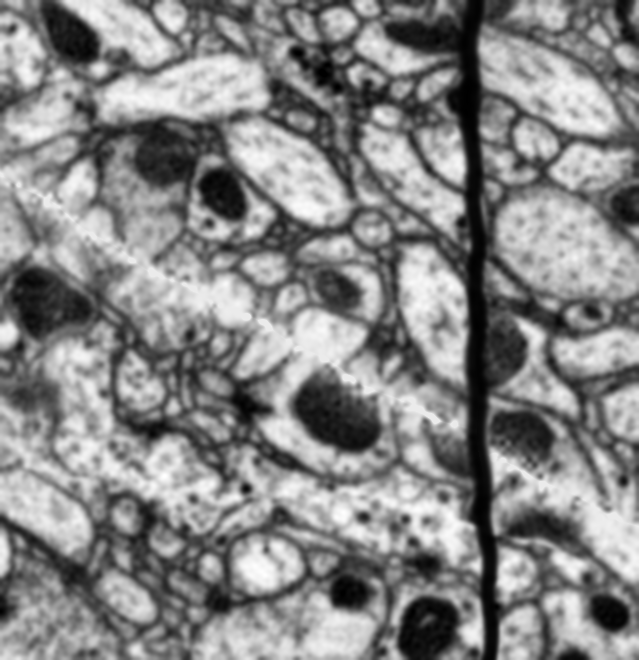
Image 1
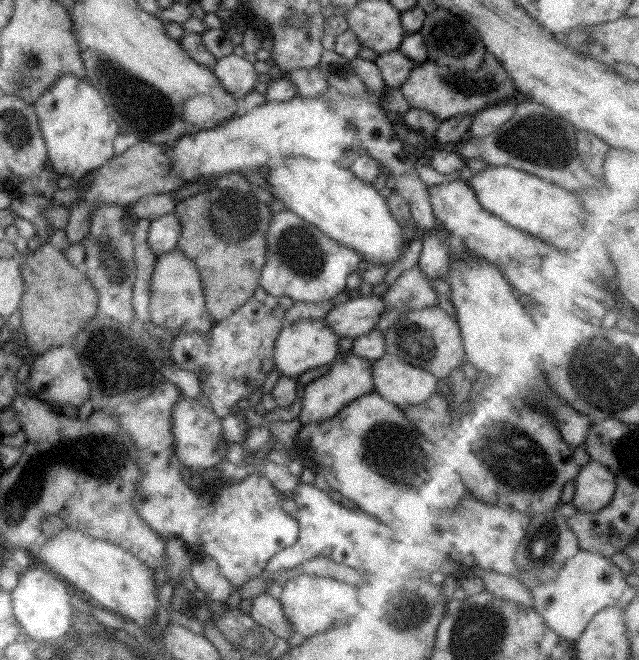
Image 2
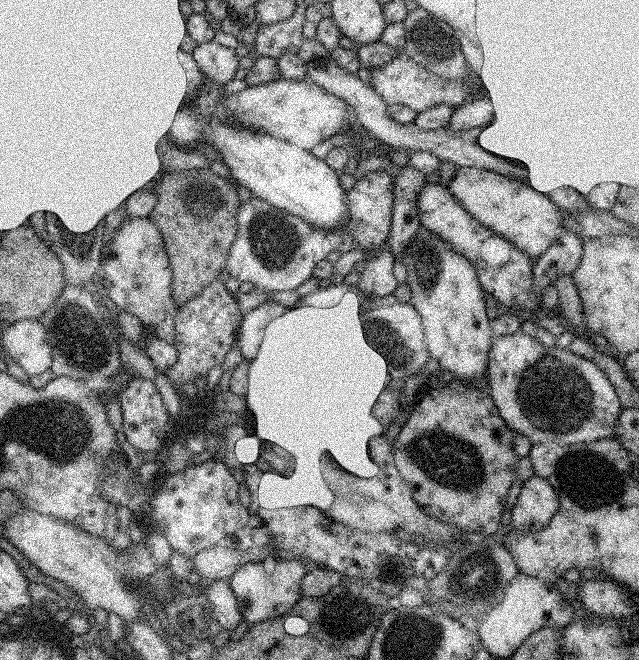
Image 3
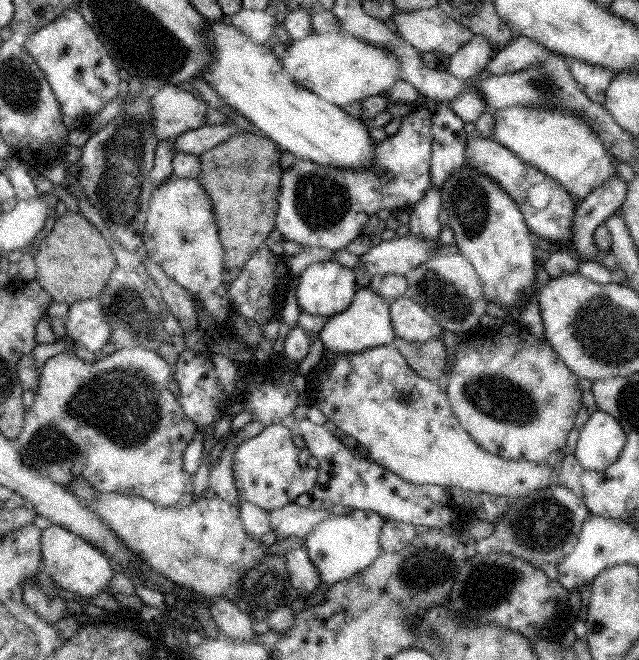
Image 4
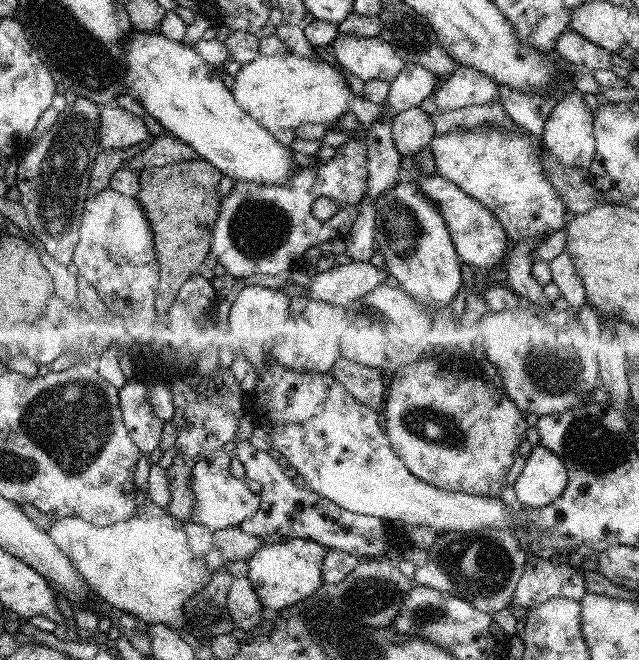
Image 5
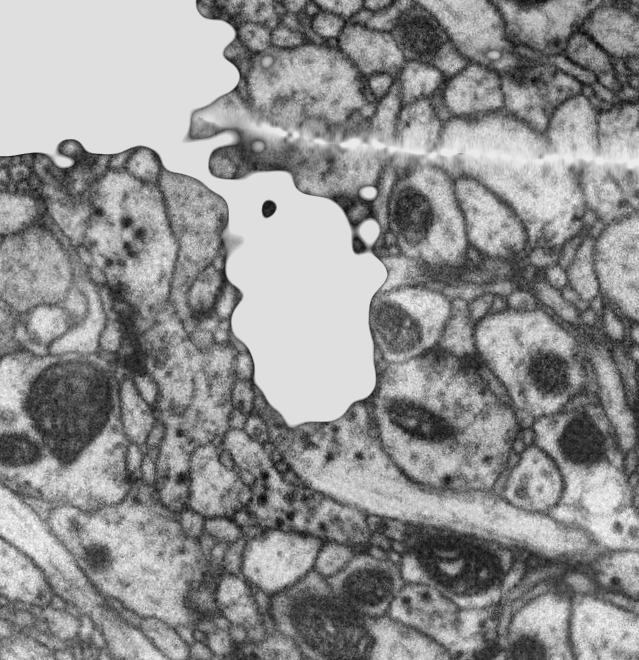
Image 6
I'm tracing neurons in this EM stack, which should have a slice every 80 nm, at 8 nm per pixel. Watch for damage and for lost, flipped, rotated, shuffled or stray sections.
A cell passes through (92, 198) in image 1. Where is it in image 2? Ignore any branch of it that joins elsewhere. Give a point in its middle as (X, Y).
(164, 236)

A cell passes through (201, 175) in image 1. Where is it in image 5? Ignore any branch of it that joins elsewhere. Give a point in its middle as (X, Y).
(262, 229)

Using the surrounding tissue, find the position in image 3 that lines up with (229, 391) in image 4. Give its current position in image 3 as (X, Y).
(171, 425)

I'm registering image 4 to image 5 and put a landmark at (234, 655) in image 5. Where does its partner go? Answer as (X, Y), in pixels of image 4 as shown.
(299, 630)

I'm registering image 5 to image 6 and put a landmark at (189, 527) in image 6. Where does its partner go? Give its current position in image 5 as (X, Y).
(200, 538)

